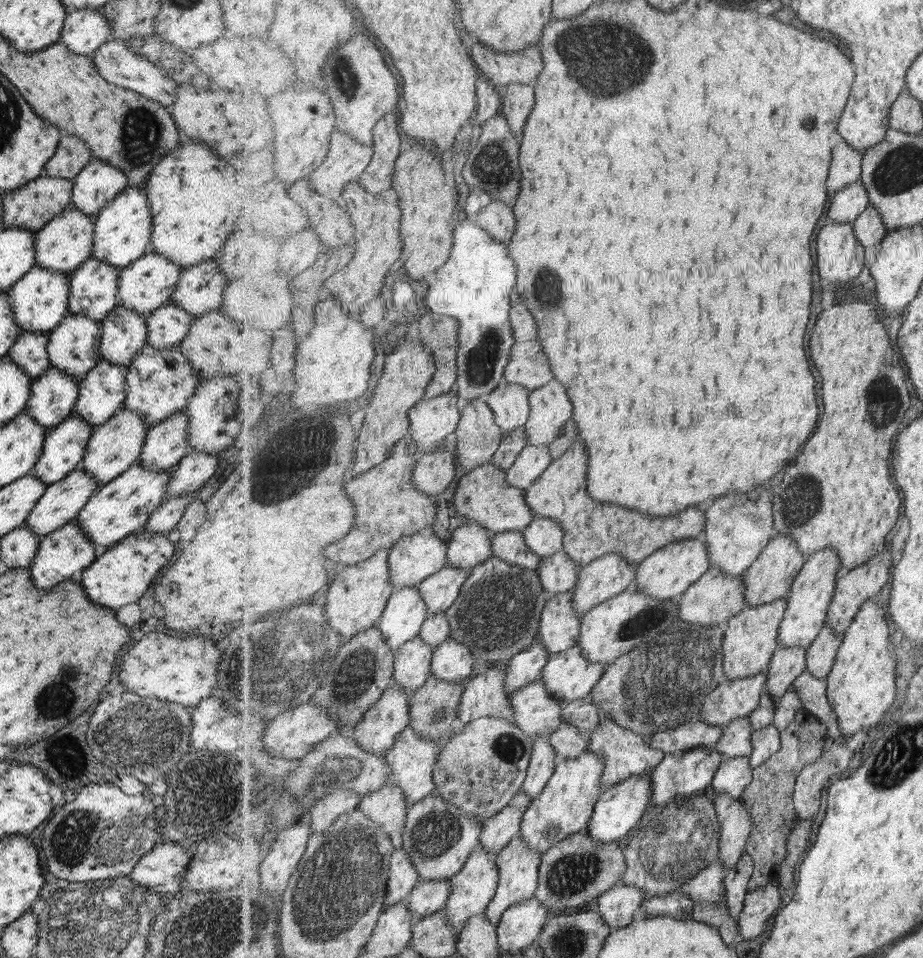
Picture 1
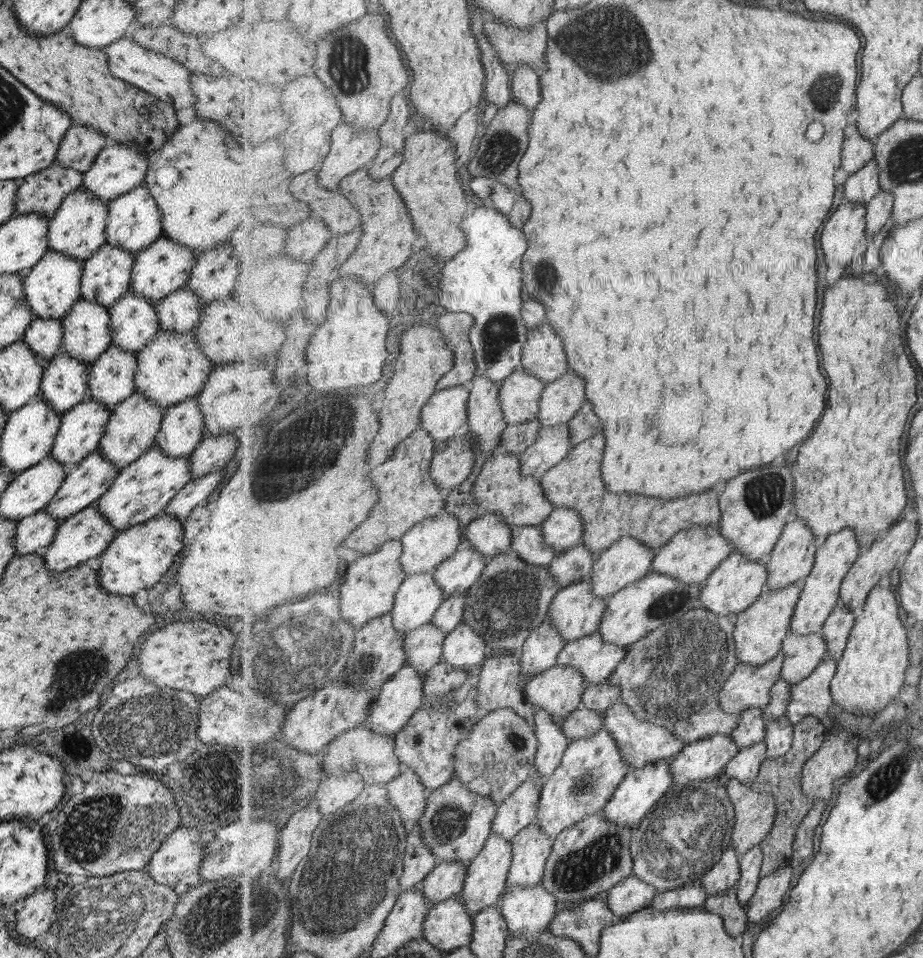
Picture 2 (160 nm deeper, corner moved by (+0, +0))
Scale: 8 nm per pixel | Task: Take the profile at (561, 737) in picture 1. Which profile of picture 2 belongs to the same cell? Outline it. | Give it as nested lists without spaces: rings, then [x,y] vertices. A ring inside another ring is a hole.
[[[581,706],[566,717],[561,726],[563,734],[567,736],[569,742],[595,736],[603,727],[604,713]]]

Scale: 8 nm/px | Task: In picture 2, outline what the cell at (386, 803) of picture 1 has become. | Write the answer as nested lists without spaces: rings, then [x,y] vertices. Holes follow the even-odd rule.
[[[405,768],[386,785],[387,797],[401,811],[408,832],[419,828],[431,794],[421,783],[421,777],[415,769]]]

